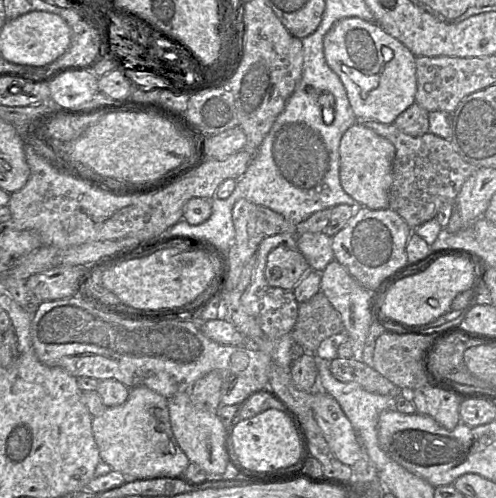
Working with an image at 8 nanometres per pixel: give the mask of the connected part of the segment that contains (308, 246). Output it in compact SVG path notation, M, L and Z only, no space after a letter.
M324 232L305 233L297 236L296 241L311 270L321 273L334 259L332 237Z

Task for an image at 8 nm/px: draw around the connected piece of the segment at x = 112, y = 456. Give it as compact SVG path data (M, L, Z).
M145 386L129 389L129 397L123 404L107 407L101 415L92 419L92 433L99 449L100 460L108 463L112 470L121 472L126 482L157 477L179 478L190 461L173 434L168 399Z

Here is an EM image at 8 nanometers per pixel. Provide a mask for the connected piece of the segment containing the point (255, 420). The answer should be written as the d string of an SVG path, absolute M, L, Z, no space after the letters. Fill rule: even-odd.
M267 409L254 417L242 419L232 431L232 445L238 461L257 471L293 468L302 458L302 449L291 420L283 410Z

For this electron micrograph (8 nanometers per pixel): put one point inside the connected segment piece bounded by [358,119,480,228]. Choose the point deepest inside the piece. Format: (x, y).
(427, 172)

